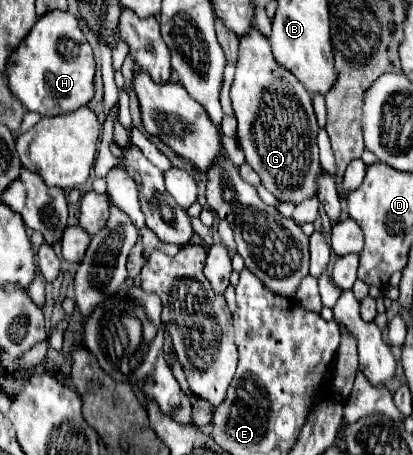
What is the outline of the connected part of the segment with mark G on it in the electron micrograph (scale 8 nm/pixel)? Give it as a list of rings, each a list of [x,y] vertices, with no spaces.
[[[258,26],[250,28],[246,36],[240,36],[236,76],[230,88],[230,100],[234,114],[238,118],[238,142],[246,154],[246,162],[258,172],[266,190],[270,190],[282,202],[296,202],[296,204],[306,200],[308,196],[314,196],[316,176],[320,172],[320,160],[316,146],[318,122],[312,108],[312,98],[306,92],[306,88],[302,88],[302,82],[288,68],[282,68],[274,60],[270,42],[266,36],[262,36],[262,32],[258,32]]]

